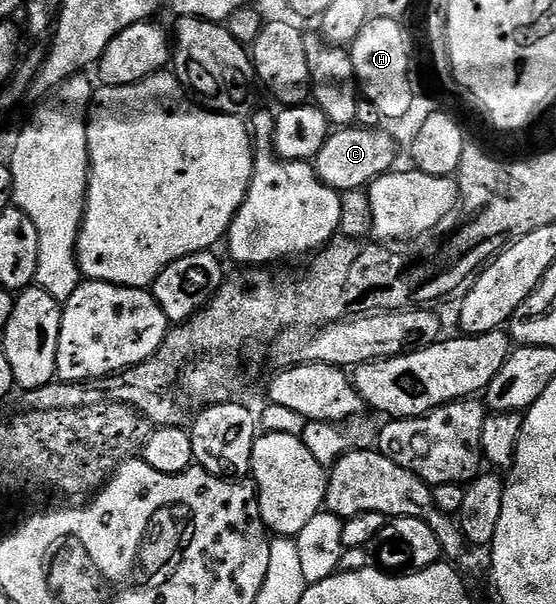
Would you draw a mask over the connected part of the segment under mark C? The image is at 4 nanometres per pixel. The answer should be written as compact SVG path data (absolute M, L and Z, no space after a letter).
M361 124L348 128L337 128L319 148L315 159L315 169L319 180L323 180L332 190L344 192L368 187L379 176L390 173L397 162L397 142L385 130L364 130Z

